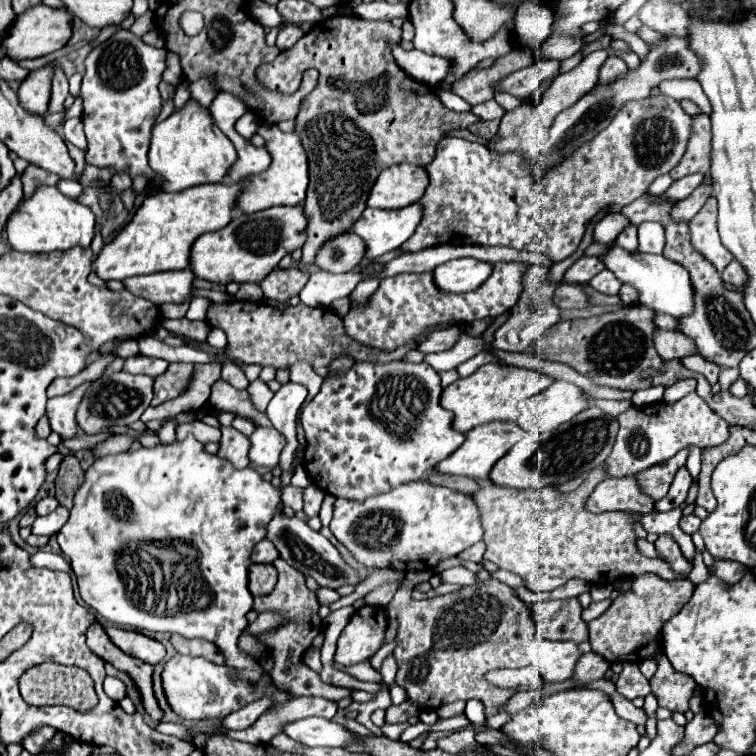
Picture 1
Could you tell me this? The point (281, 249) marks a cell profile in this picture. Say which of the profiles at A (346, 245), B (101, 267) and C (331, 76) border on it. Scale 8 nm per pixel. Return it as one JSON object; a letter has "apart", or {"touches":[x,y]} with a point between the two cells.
{"A":"apart","B":{"touches":[204,234]},"C":{"touches":[306,226]}}

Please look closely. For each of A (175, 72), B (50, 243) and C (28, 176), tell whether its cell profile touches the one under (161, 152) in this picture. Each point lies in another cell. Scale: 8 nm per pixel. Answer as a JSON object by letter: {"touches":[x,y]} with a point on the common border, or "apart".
{"A":"apart","B":"apart","C":"apart"}

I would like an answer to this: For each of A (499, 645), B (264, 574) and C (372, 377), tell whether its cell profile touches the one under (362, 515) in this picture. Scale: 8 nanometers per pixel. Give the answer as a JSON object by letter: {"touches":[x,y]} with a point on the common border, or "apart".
{"A":{"touches":[419,570]},"B":"apart","C":{"touches":[380,492]}}

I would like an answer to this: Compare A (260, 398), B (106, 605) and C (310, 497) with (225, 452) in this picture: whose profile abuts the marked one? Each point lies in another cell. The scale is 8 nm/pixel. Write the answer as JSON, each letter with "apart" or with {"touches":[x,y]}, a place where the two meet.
{"A":"apart","B":{"touches":[230,463]},"C":"apart"}

